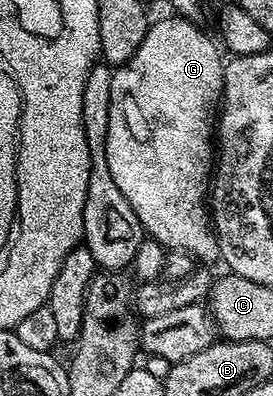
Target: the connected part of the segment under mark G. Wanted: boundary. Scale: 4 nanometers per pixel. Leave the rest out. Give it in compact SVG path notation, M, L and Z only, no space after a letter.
M170 16L174 18L162 18L149 27L143 43L136 50L135 55L127 60L122 66L114 70L112 84L112 108L108 116L107 136L107 160L108 168L111 169L112 177L116 185L124 194L132 211L136 212L143 230L151 239L159 242L167 251L183 250L190 253L199 263L218 262L218 237L214 235L212 215L208 209L208 191L212 185L212 167L216 162L216 146L212 139L216 134L216 111L219 109L222 100L222 80L224 77L224 58L218 55L220 46L213 37L209 38L200 27L191 19L181 16Z

